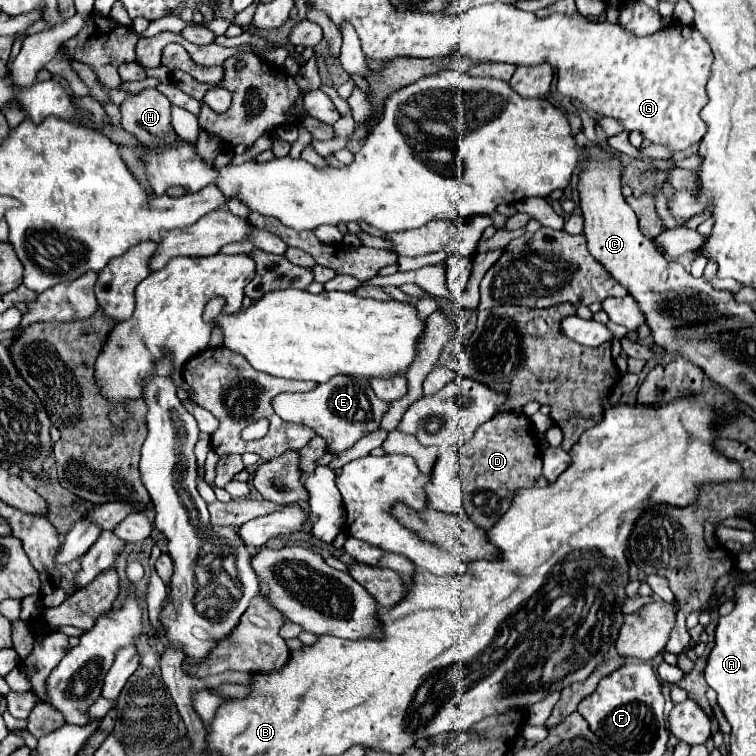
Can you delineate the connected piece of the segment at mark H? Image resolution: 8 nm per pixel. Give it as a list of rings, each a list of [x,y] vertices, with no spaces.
[[[155,88],[143,90],[141,94],[125,100],[121,104],[121,114],[121,126],[143,144],[163,142],[173,128],[171,104]]]

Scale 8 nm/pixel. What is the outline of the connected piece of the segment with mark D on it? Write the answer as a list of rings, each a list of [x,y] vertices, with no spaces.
[[[501,412],[485,422],[475,432],[473,440],[459,450],[459,476],[461,488],[465,492],[467,516],[483,530],[491,528],[497,522],[497,518],[501,518],[501,514],[507,512],[513,490],[525,486],[547,486],[547,480],[541,474],[541,446],[537,444],[537,434],[531,426],[530,418],[523,412]]]

